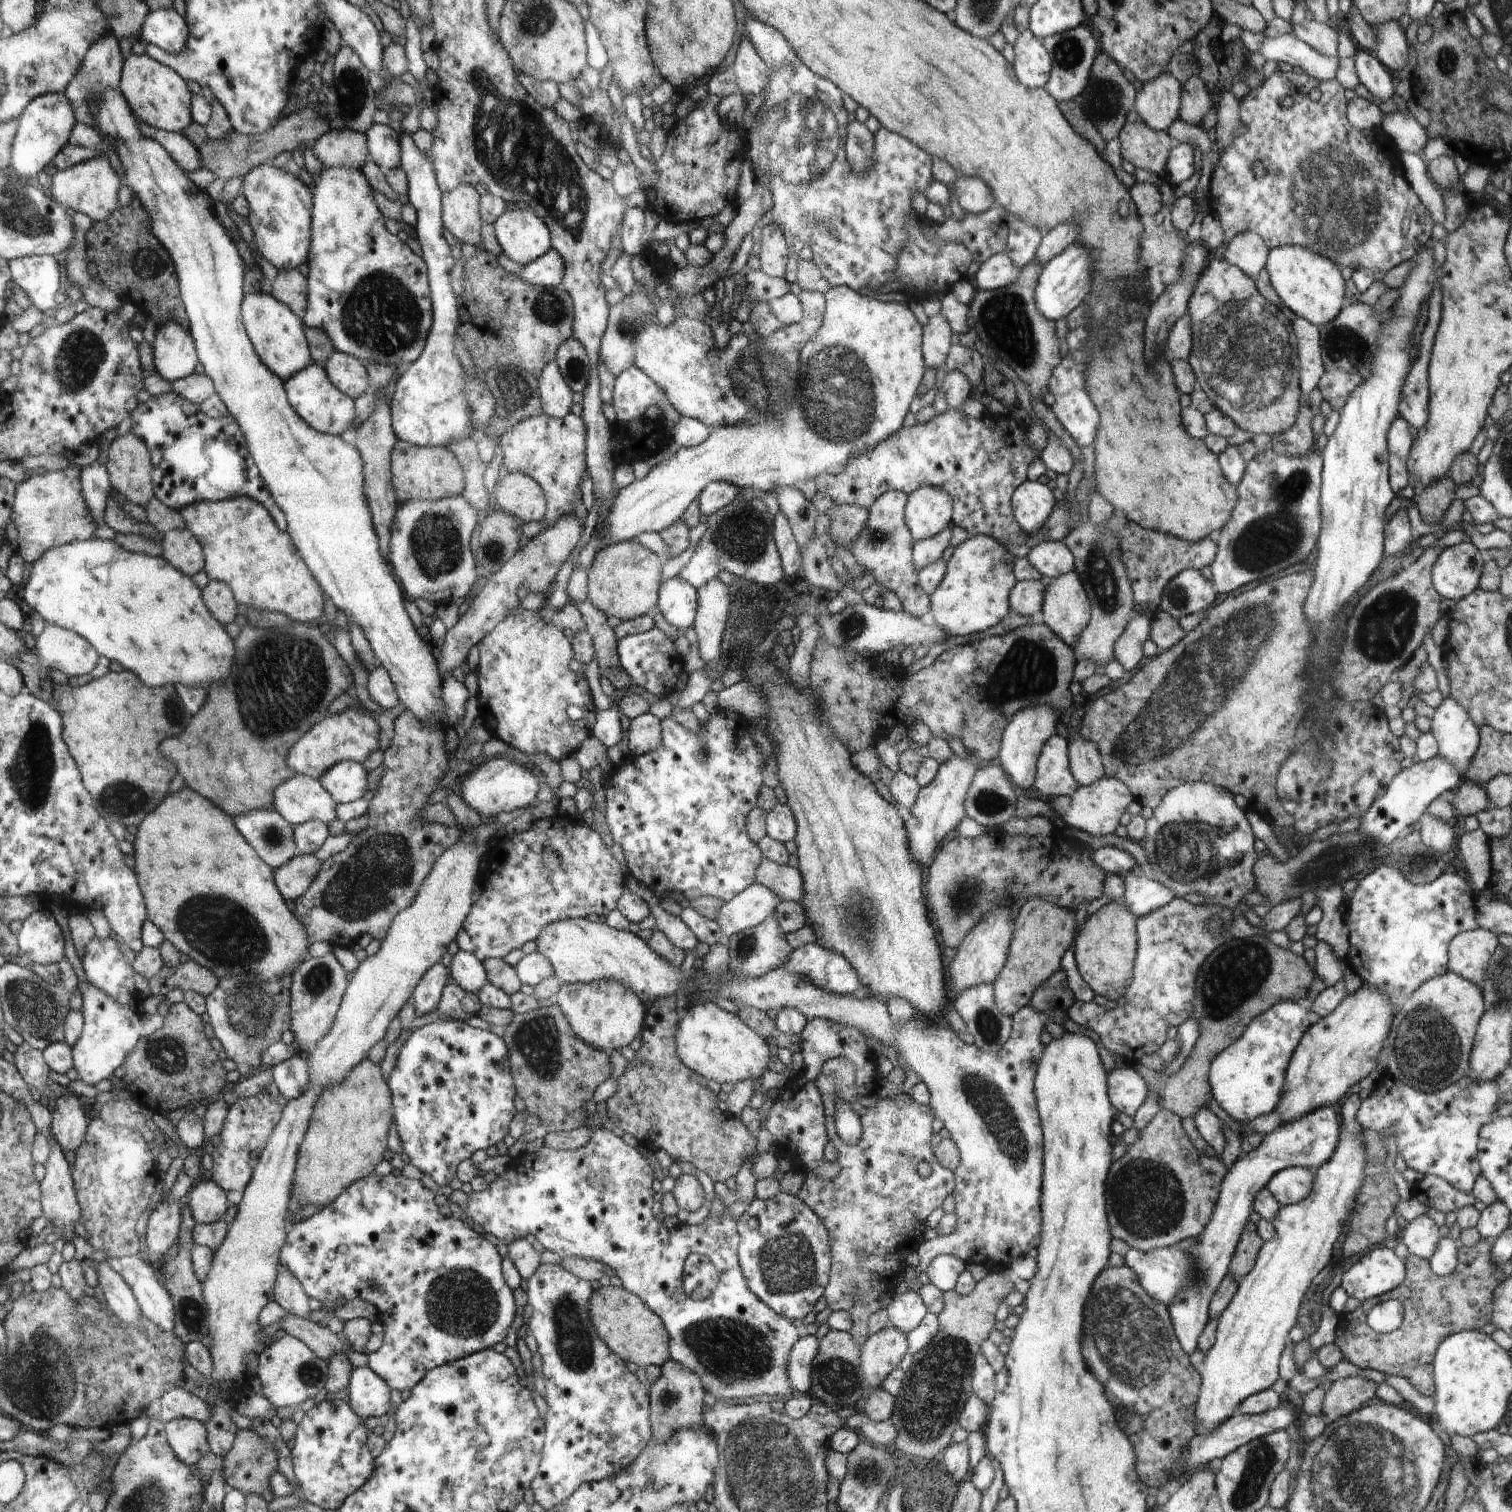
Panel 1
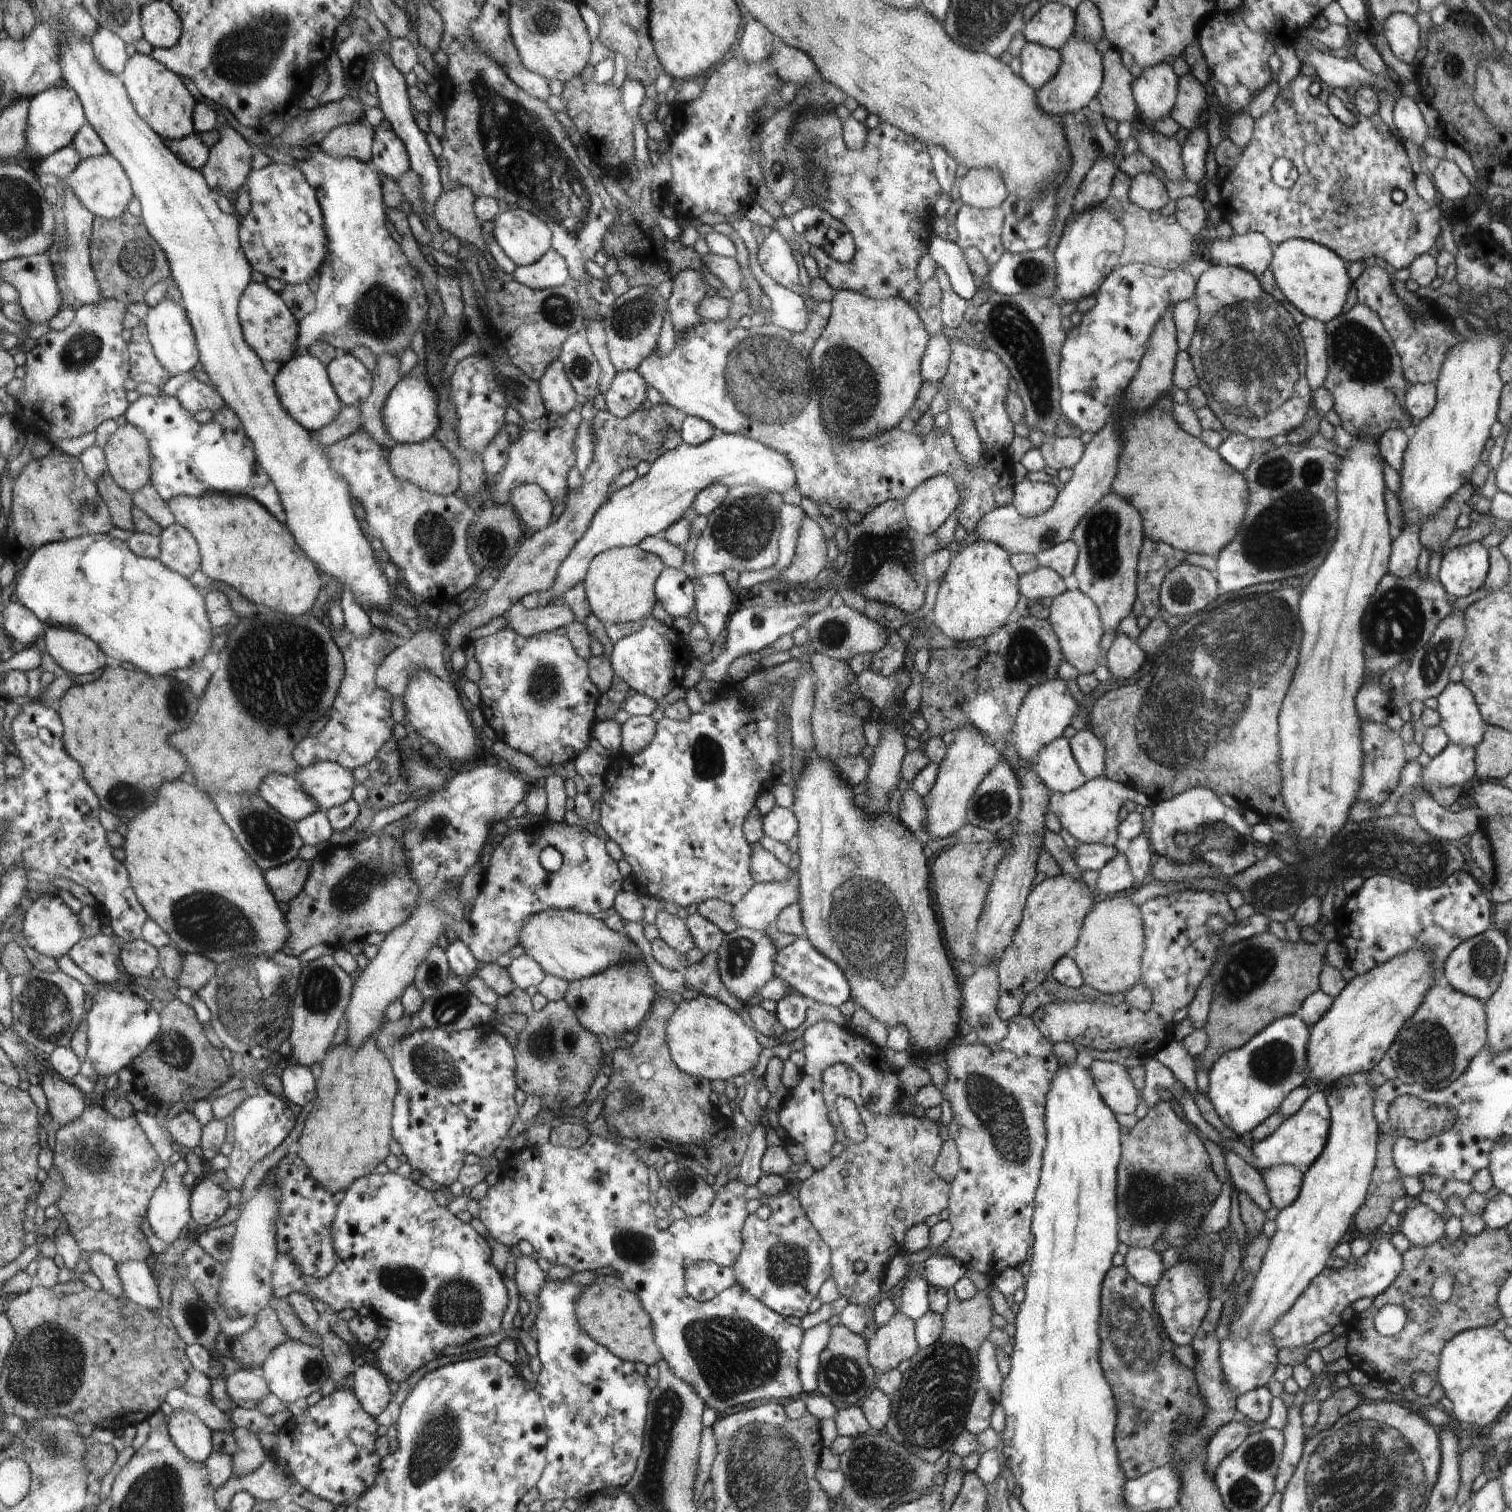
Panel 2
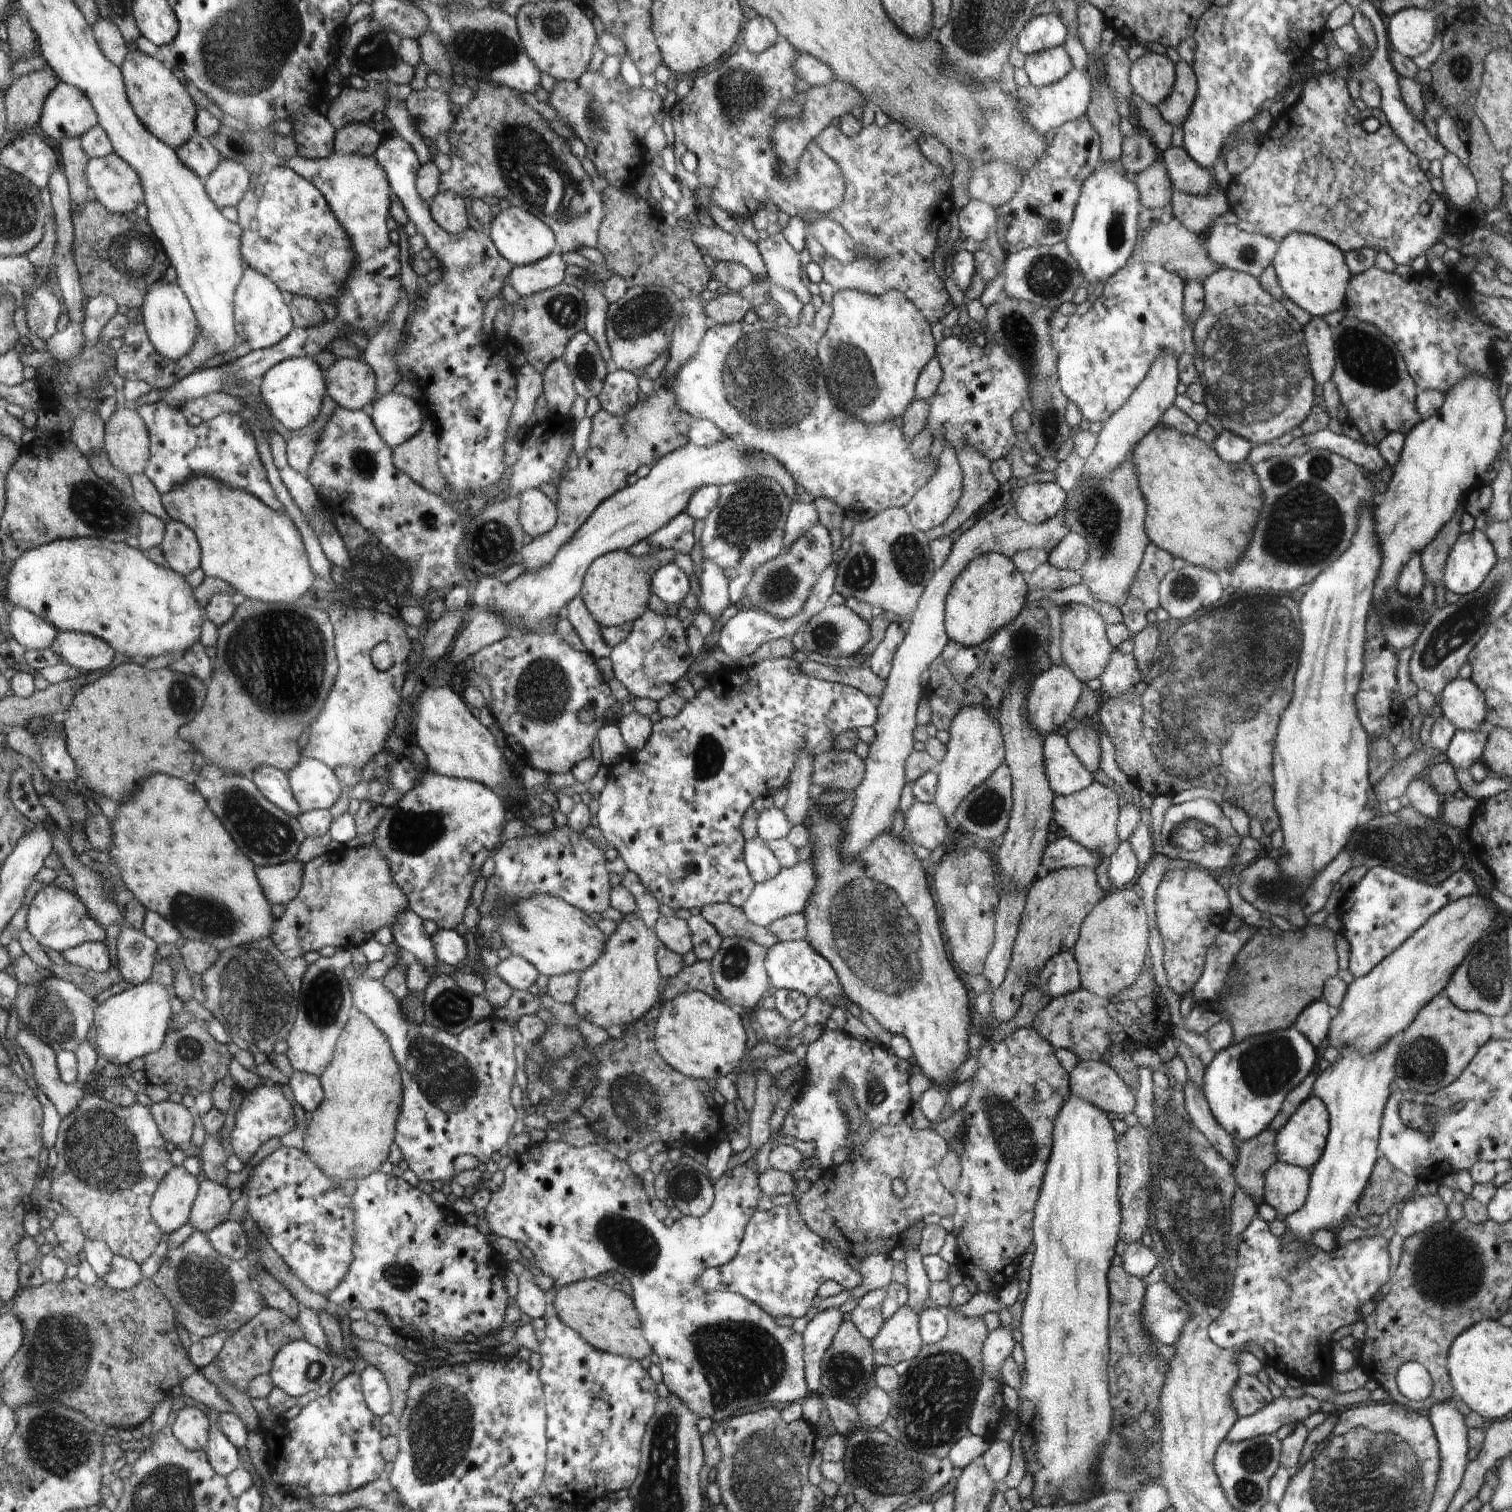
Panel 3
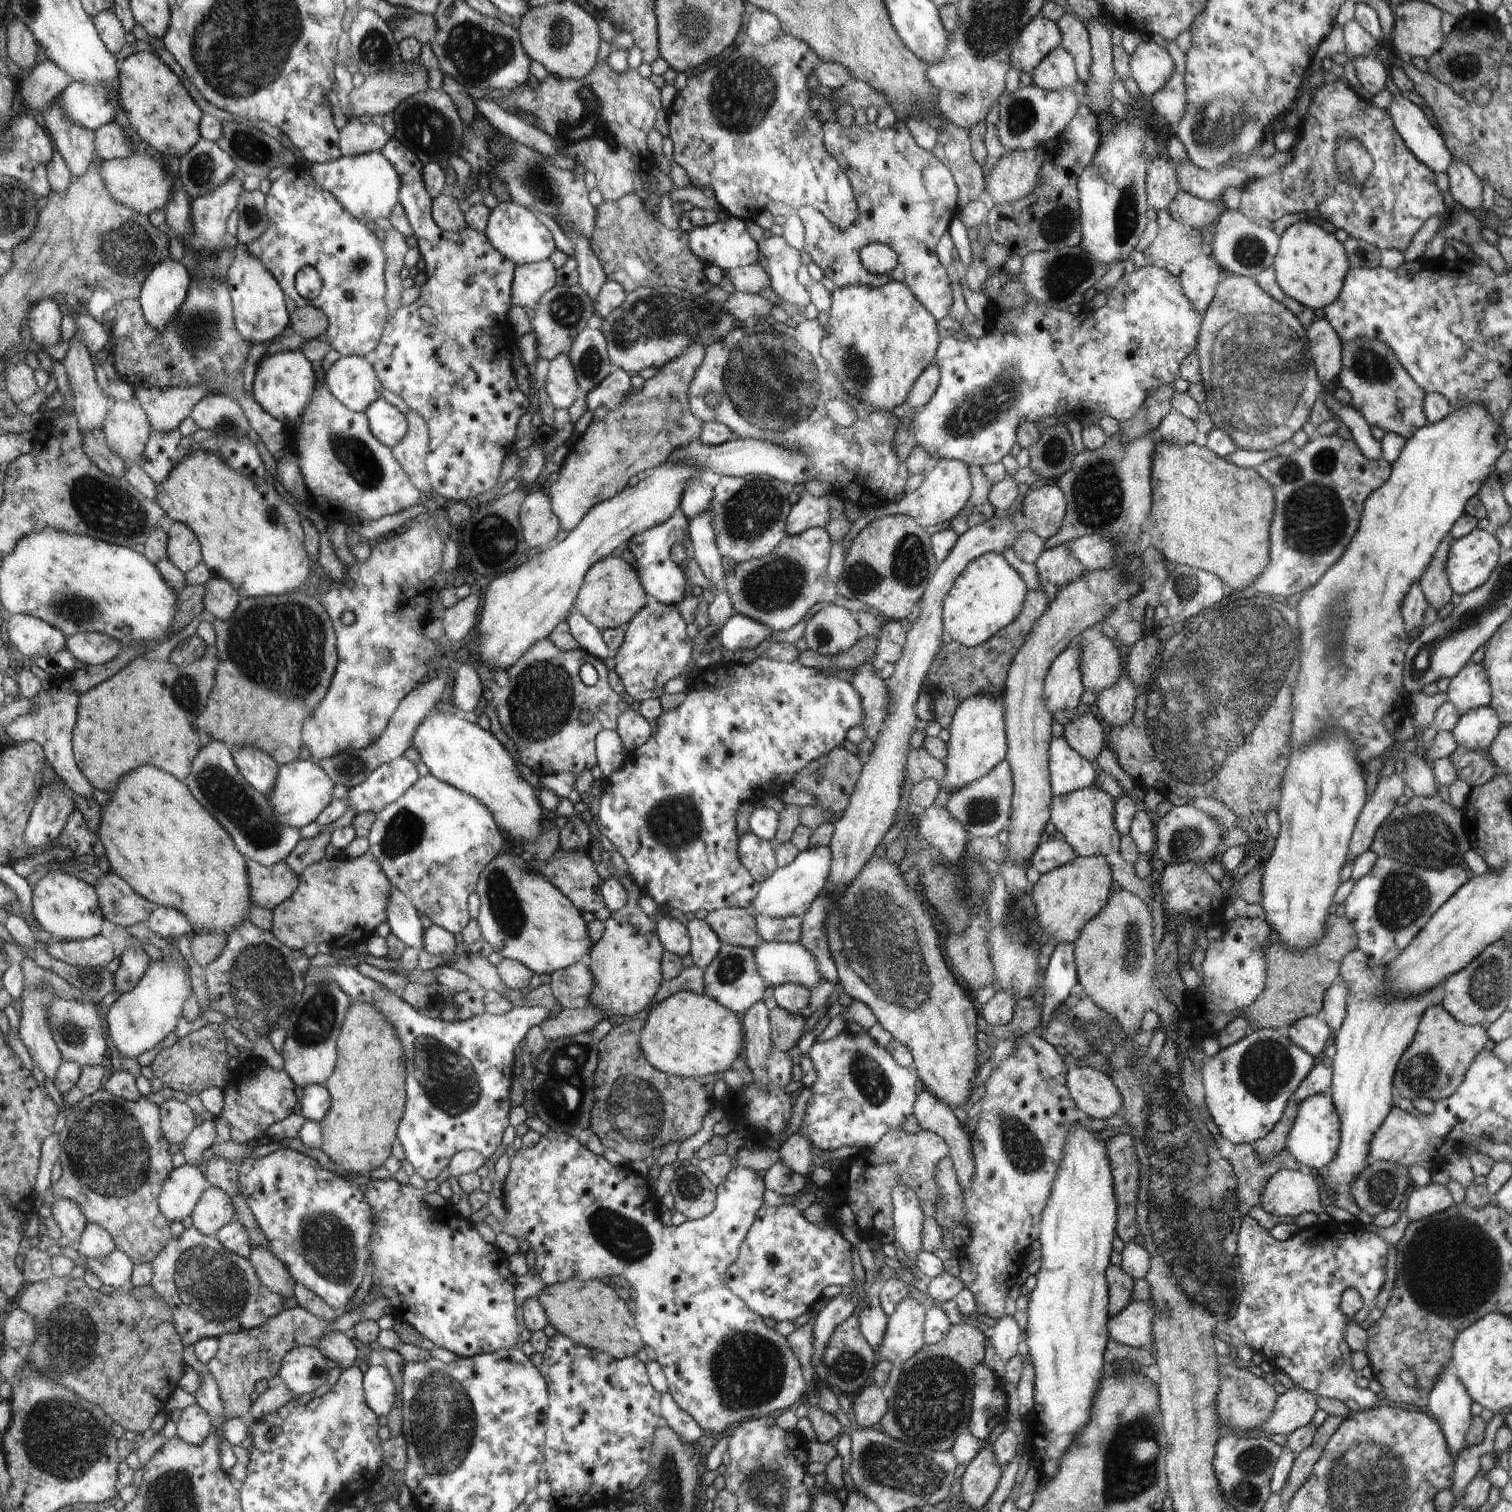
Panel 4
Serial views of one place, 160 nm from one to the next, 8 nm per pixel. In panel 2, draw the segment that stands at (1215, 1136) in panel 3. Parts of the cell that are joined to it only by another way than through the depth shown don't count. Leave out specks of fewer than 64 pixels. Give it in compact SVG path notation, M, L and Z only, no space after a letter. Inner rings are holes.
M1223 1149L1223 1152L1226 1156L1226 1167L1230 1173L1231 1182L1239 1192L1246 1192L1252 1202L1266 1213L1271 1208L1272 1201L1268 1197L1266 1184L1264 1184L1259 1172L1236 1152L1226 1149Z

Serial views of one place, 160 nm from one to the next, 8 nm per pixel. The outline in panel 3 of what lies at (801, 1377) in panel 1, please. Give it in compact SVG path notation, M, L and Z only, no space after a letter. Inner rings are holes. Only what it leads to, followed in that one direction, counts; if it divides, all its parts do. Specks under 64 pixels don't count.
M838 1307L818 1312L801 1334L805 1337L806 1376L811 1391L822 1393L821 1364L825 1352L832 1346L838 1327L844 1322L843 1312Z

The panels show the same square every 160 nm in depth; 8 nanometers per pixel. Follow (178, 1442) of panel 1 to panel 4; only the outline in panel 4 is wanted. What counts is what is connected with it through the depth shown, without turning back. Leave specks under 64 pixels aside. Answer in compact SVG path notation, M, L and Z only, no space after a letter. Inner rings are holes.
M200 1403L190 1405L178 1423L178 1436L193 1445L205 1443L213 1434L213 1416Z

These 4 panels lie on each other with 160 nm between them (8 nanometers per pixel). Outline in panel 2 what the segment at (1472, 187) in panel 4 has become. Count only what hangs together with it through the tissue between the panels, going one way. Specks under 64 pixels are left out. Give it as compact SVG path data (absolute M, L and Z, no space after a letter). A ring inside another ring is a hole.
M1440 159L1438 166L1432 172L1434 186L1440 198L1462 200L1472 190L1470 182L1459 169L1459 166L1448 159Z

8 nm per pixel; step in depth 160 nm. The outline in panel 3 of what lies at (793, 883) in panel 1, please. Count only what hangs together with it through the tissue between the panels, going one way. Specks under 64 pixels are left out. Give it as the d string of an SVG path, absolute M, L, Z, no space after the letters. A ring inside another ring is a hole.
M759 835L745 841L745 863L756 883L765 883L781 871L781 863L768 843Z

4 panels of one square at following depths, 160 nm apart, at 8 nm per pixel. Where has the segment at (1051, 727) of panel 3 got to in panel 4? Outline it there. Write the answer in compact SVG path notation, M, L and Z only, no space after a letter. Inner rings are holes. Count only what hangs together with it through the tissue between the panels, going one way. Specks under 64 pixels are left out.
M1076 641L1054 659L1045 679L1045 696L1049 708L1082 708L1080 697L1085 691L1080 670L1081 650Z

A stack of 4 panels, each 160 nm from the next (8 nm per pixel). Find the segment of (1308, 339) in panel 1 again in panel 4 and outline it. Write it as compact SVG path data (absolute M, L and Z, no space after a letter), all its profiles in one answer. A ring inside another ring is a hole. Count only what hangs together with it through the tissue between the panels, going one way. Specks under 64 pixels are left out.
M1325 318L1313 320L1306 329L1319 380L1330 385L1342 370L1343 344Z

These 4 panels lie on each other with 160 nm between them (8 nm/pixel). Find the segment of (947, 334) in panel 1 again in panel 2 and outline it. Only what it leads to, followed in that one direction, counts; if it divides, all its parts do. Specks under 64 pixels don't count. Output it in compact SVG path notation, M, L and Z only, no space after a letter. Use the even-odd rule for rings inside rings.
M942 332L928 340L921 361L921 374L924 380L940 382L946 375L951 356L949 338Z

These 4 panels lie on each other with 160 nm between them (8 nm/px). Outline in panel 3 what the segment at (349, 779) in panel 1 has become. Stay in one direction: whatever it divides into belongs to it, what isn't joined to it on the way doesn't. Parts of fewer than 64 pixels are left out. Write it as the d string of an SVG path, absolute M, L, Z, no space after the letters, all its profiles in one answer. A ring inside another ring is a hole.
M302 759L288 772L288 777L302 812L332 808L343 789L335 769L316 759Z

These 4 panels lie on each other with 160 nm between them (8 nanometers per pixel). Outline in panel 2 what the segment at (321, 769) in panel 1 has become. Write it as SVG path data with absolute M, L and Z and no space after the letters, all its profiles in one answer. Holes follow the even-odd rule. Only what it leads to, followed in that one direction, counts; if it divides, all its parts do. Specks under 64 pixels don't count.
M374 626L364 640L352 636L352 632L346 627L340 633L335 633L334 640L345 656L346 676L342 680L343 688L338 692L338 700L334 700L334 708L330 710L330 716L325 718L322 726L294 748L293 757L300 770L320 761L329 761L342 764L344 768L354 772L374 760L382 744L392 738L392 696L377 685L375 675L386 656L404 644L402 639Z

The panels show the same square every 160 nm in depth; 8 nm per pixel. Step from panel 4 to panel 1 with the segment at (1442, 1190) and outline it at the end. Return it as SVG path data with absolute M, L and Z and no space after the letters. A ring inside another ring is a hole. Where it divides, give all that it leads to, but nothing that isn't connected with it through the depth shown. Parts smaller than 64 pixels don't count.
M1419 1213L1415 1219L1411 1218L1403 1231L1399 1241L1406 1246L1410 1255L1429 1261L1441 1240L1436 1222L1428 1215Z

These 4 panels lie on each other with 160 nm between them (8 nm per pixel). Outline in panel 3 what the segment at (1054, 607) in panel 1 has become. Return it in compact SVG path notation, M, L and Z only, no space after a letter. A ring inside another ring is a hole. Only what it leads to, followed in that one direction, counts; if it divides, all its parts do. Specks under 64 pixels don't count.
M1072 605L1073 609L1061 616L1061 655L1062 662L1084 684L1092 678L1100 678L1112 658L1112 644L1105 631L1105 621L1101 613L1086 605Z

